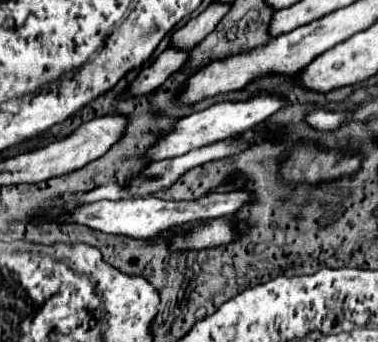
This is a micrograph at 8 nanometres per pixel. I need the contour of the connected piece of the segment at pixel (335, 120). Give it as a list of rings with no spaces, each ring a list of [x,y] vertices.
[[[313,111],[309,117],[307,117],[309,125],[315,127],[315,129],[323,129],[323,131],[331,131],[331,129],[337,129],[345,117],[339,115],[339,113],[329,113],[329,111]]]

